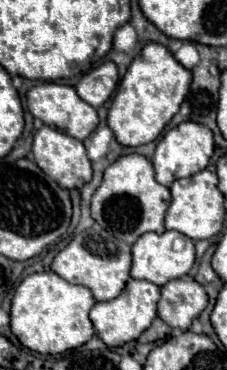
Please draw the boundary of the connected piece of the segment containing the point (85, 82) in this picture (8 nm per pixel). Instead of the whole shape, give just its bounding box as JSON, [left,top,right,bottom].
[76,62,120,108]

